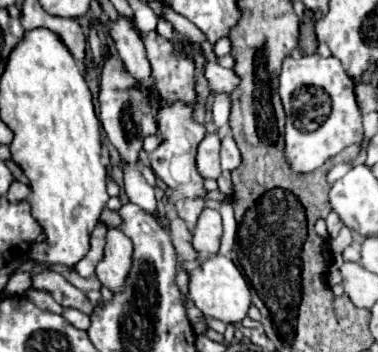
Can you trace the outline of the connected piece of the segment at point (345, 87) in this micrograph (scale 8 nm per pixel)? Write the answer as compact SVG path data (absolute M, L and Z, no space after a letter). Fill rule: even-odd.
M294 50L282 62L280 72L280 98L286 112L286 130L284 130L284 156L292 172L308 174L318 170L328 158L340 154L350 144L362 142L362 114L354 98L354 82L344 72L342 64L334 56L320 56L314 54L300 54Z

